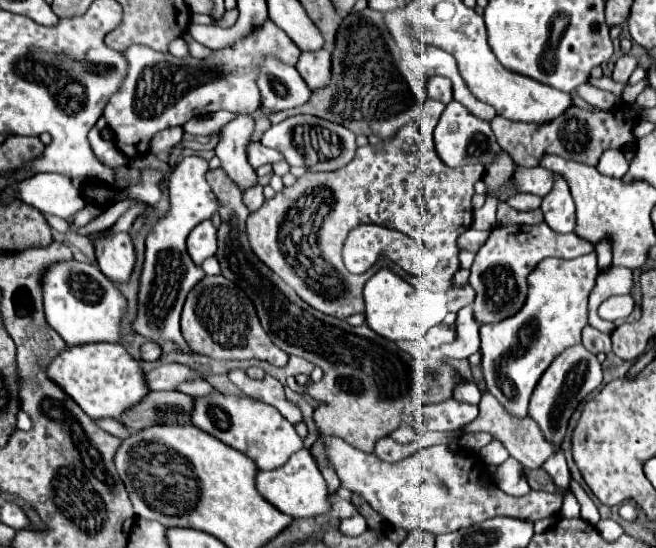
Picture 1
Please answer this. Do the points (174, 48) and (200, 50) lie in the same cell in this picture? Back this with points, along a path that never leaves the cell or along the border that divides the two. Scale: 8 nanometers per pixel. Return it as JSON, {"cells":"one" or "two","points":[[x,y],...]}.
{"cells":"two","points":[[180,37],[181,39],[183,39],[183,41],[185,41],[185,43],[187,43],[187,47],[189,47],[189,53],[191,53],[191,56]]}

